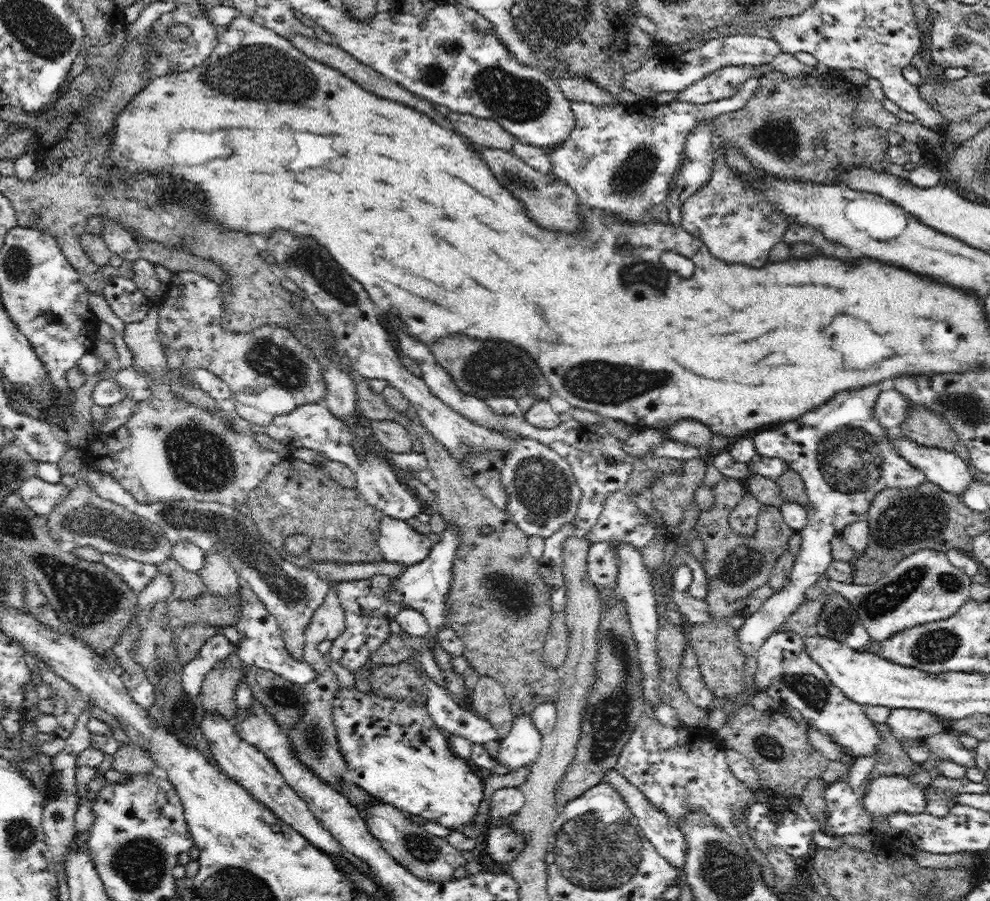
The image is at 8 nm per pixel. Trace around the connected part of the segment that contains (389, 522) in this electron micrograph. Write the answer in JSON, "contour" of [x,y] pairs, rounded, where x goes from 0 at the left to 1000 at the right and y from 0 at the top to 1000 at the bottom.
{"contour":[[[392,572],[384,579],[381,603],[386,620],[410,628],[428,622],[437,605],[431,593],[416,587],[409,577]]]}

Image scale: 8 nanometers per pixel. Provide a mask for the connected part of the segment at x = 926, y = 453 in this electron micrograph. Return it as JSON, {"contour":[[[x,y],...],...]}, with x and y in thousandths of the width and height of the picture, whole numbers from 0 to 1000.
{"contour":[[[911,482],[903,486],[900,493],[921,514],[921,517],[931,522],[937,534],[960,548],[971,552],[972,546],[984,533],[978,515],[964,501],[925,494],[912,486]]]}

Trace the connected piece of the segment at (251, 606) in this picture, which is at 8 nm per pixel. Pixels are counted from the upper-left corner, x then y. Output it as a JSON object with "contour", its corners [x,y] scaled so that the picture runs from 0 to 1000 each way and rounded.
{"contour":[[[246,647],[240,658],[240,674],[242,674],[243,684],[240,693],[238,693],[242,707],[238,725],[247,739],[257,738],[261,743],[278,746],[287,755],[305,761],[320,749],[309,734],[295,730],[285,710],[285,703],[280,688],[269,677],[258,657]]]}

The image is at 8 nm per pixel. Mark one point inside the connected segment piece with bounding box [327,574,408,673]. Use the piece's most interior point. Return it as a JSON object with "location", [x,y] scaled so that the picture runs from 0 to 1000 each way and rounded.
{"location":[372,680]}

